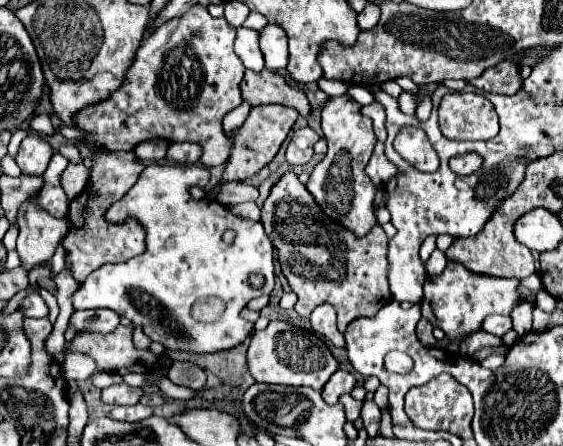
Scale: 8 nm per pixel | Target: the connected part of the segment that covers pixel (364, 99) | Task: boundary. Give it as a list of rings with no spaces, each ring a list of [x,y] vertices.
[[[349,85],[347,91],[345,91],[345,97],[351,97],[353,101],[357,101],[359,105],[367,105],[367,103],[373,103],[373,95],[369,89],[361,87],[361,85]]]

